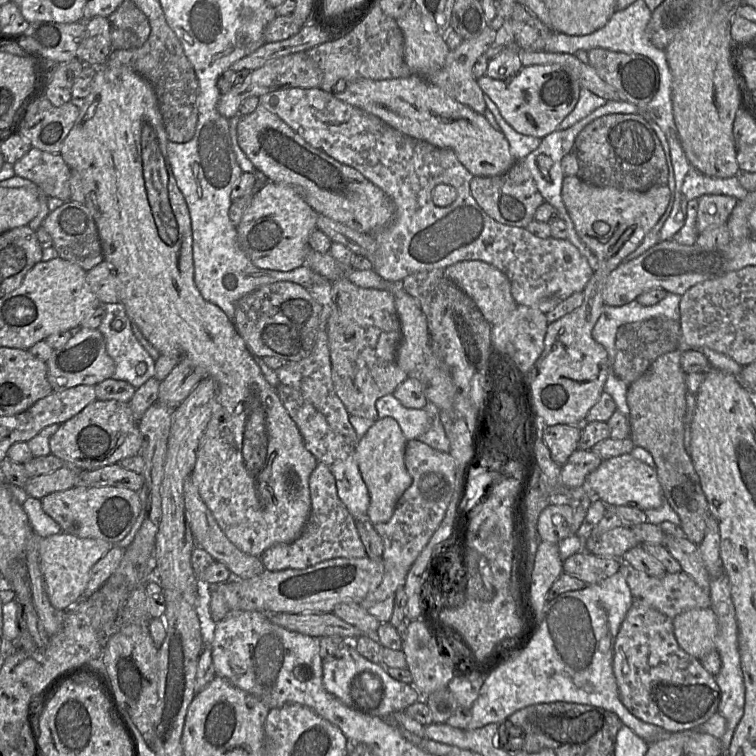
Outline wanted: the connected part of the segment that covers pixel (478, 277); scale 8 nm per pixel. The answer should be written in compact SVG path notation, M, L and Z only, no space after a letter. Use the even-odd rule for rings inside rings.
M480 260L461 261L446 267L444 273L474 301L491 326L504 321L517 307L507 276L486 262Z

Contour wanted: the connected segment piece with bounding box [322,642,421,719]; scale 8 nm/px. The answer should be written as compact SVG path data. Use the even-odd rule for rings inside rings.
M344 642L333 655L323 660L322 682L325 689L347 707L384 719L395 712L405 711L408 706L421 699L413 684L393 679L385 668L387 667L372 663L360 655L352 642Z

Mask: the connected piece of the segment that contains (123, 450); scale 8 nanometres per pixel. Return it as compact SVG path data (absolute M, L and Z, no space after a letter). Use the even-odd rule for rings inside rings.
M96 399L59 425L49 440L51 453L79 472L120 463L125 458L141 454L142 435L138 422L129 403Z

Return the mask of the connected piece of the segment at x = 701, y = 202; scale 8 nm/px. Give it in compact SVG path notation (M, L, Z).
M703 195L696 199L698 204L696 230L699 233L710 227L727 223L738 203L734 197L725 195Z

